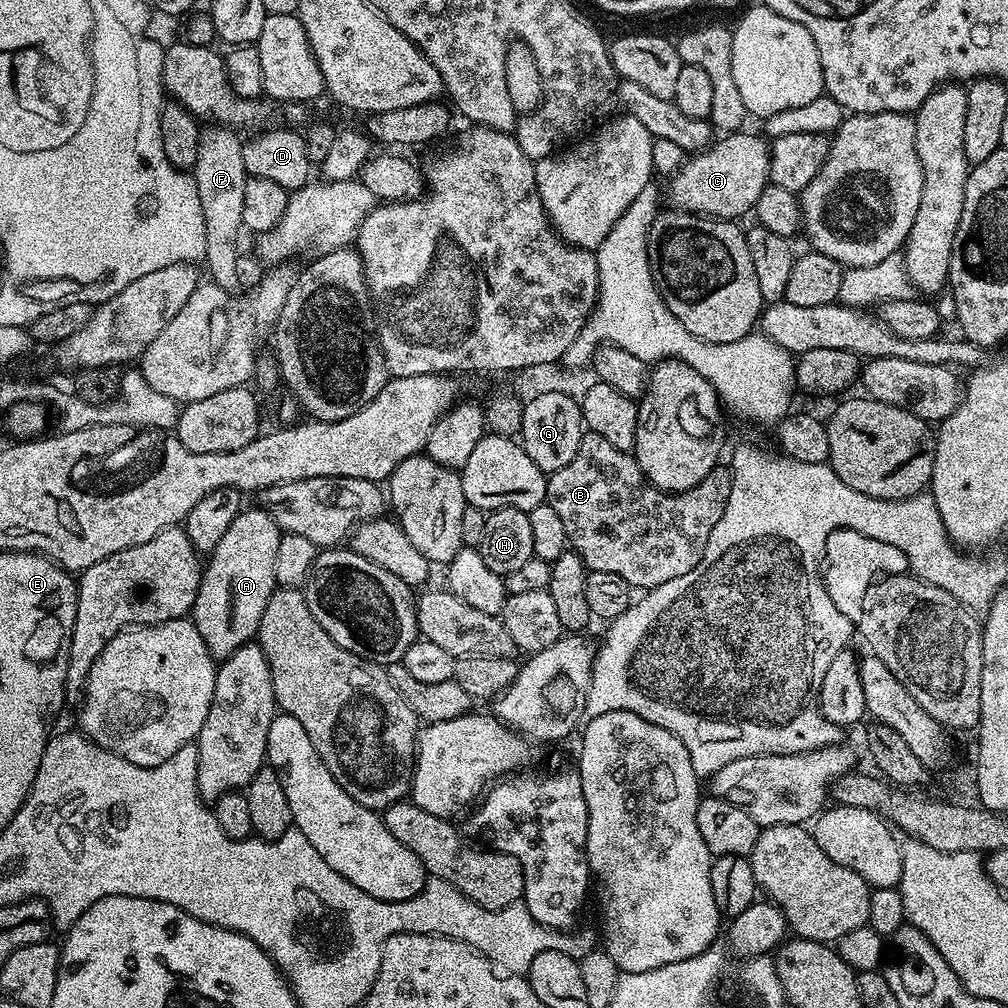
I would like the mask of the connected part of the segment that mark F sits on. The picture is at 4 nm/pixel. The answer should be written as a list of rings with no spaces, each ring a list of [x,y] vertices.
[[[210,124],[207,125],[199,136],[198,157],[194,168],[192,169],[192,177],[198,186],[199,201],[202,204],[203,220],[206,226],[206,250],[205,265],[208,264],[208,270],[212,274],[210,276],[211,283],[216,284],[220,289],[226,290],[228,294],[239,297],[243,293],[243,288],[235,273],[235,263],[240,255],[238,249],[238,236],[242,233],[242,211],[243,211],[243,195],[246,190],[246,182],[249,174],[246,170],[246,164],[243,161],[244,149],[243,139],[237,137],[237,134],[231,127]]]

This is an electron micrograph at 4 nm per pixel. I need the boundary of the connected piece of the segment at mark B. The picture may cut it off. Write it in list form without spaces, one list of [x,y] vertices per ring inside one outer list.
[[[585,431],[578,442],[578,454],[548,476],[546,502],[561,516],[571,551],[580,555],[589,572],[602,570],[605,574],[618,574],[618,578],[626,578],[633,589],[647,590],[670,582],[670,578],[682,578],[682,574],[690,574],[690,570],[698,566],[706,542],[710,542],[710,530],[718,526],[718,518],[722,518],[722,510],[726,510],[731,489],[732,472],[717,466],[690,490],[659,492],[644,479],[644,472],[632,452],[618,450],[618,446],[610,446],[606,438]]]

